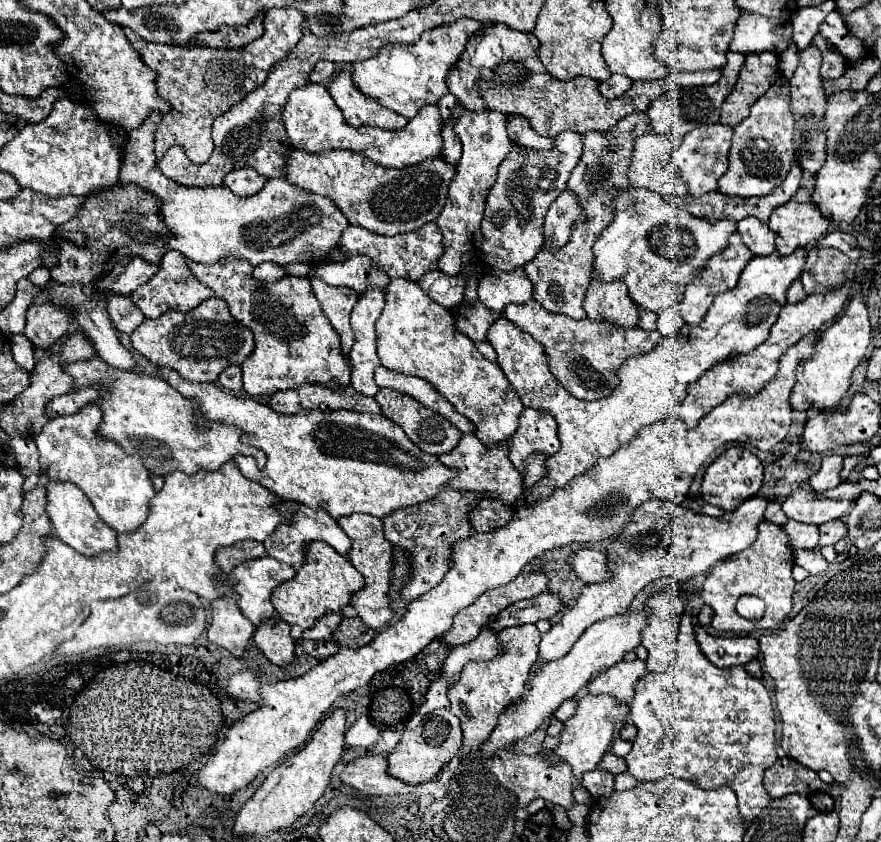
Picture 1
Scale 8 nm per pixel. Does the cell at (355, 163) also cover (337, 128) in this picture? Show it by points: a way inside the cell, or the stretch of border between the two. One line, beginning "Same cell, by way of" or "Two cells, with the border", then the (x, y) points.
Two cells, with the border (294, 149), (312, 153), (328, 152), (331, 150), (353, 151), (362, 154), (365, 158), (370, 158), (379, 166), (398, 169), (416, 166), (435, 158)

